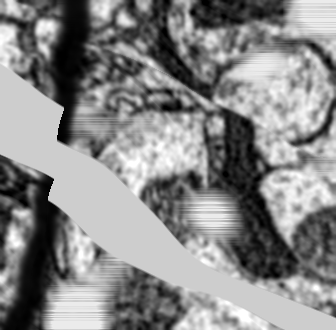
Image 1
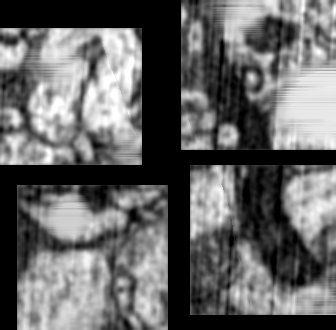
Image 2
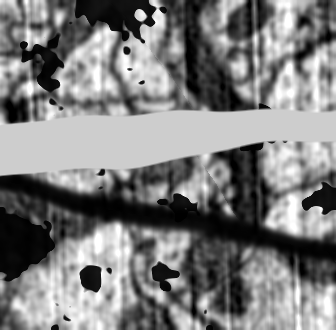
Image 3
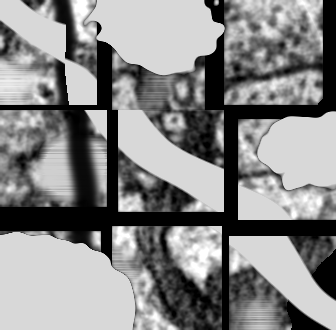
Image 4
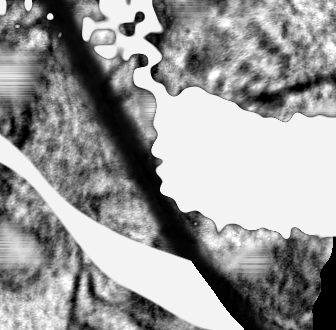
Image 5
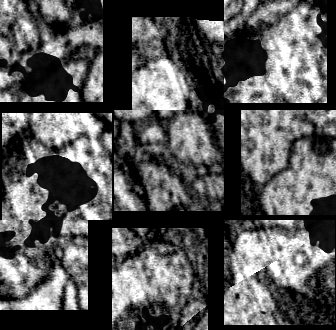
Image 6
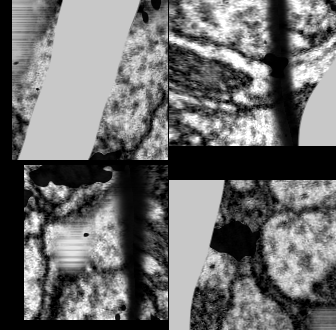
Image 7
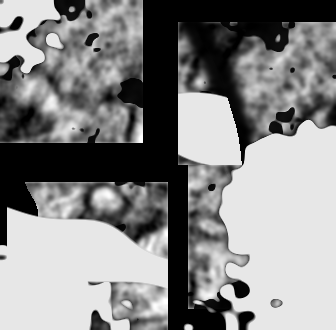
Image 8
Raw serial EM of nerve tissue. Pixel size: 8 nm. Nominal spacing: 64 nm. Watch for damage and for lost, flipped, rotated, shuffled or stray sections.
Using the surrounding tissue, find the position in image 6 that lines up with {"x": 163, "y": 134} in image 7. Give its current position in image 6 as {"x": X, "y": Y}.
{"x": 301, "y": 170}

